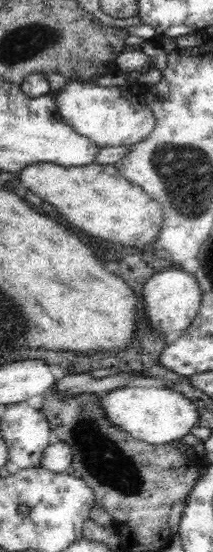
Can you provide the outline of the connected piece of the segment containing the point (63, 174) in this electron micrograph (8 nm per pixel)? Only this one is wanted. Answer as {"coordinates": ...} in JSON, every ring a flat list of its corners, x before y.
{"coordinates":[[34,163,20,170,19,177,24,189,32,190,48,209,80,233,138,249,148,247,158,239,162,206,138,184,126,179,115,165,94,163,64,167,54,163]]}

